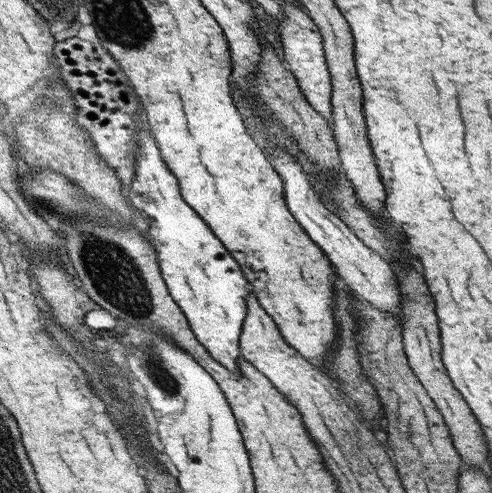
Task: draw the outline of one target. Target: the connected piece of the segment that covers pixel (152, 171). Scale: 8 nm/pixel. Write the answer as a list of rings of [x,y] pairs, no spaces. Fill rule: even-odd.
[[[140,105],[140,110],[132,118],[136,123],[134,134],[132,134],[134,141],[136,141],[136,150],[134,150],[135,178],[132,180],[126,195],[130,198],[132,205],[150,221],[148,236],[155,252],[160,276],[172,301],[179,306],[185,316],[192,334],[218,364],[222,364],[234,376],[242,376],[240,367],[236,363],[239,354],[238,338],[244,315],[246,315],[245,297],[250,292],[251,287],[244,278],[243,272],[240,271],[238,263],[230,256],[226,247],[216,239],[216,236],[201,220],[198,213],[182,201],[176,178],[168,171],[167,166],[161,160],[151,133],[144,130],[146,121],[144,112]]]

